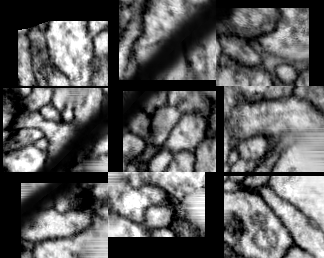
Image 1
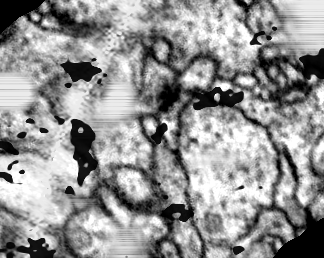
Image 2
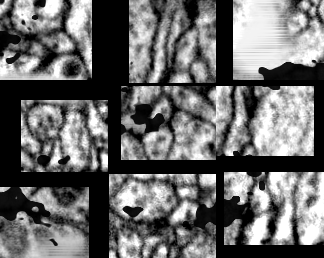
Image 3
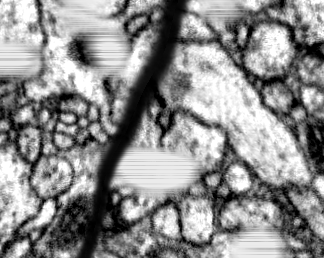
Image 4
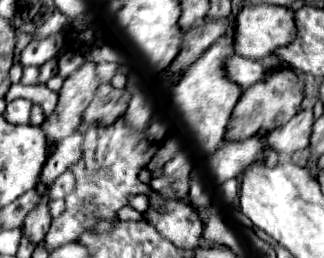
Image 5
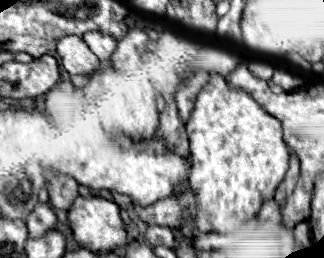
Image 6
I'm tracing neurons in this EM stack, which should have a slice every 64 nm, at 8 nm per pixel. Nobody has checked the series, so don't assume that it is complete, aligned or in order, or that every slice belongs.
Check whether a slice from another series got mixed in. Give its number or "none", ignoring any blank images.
none

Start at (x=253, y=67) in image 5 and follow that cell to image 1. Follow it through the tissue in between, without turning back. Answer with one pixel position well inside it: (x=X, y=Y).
(x=239, y=50)

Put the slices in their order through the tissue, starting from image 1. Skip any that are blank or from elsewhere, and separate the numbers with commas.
1, 3, 5, 2, 6, 4

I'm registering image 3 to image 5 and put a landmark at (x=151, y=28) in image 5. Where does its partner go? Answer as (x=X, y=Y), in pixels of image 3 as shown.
(x=276, y=145)

